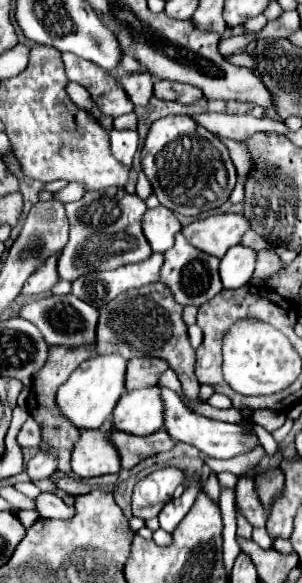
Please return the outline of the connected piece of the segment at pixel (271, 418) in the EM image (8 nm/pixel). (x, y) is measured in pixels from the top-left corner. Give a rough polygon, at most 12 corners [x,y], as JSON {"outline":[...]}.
{"outline":[[258,409],[250,417],[266,431],[284,425],[286,415],[270,409]]}

